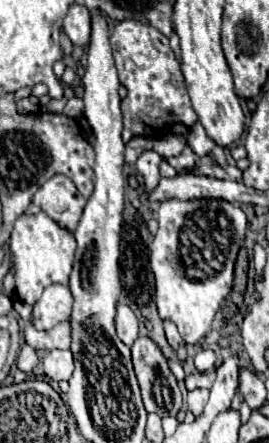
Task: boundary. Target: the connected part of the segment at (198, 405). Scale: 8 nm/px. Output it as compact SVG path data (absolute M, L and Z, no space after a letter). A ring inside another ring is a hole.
M195 389L195 391L191 391L189 393L189 397L187 397L187 407L189 407L189 411L195 415L195 417L199 417L201 413L203 413L203 409L205 409L205 401L209 399L209 389Z

